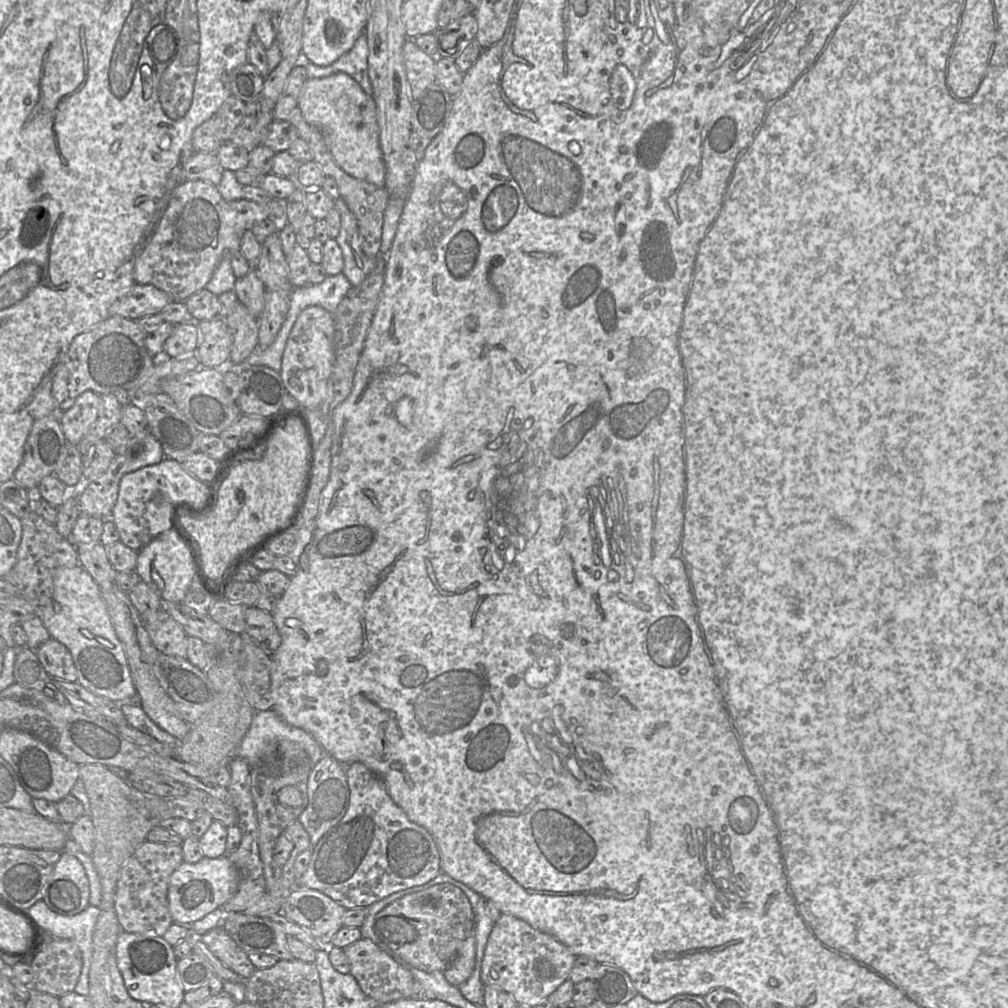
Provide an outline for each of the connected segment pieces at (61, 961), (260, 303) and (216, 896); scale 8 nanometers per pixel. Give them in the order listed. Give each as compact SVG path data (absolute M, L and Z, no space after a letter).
M48 939L30 963L35 973L35 982L26 986L56 997L74 992L82 964L81 951L74 941Z
M252 268L247 275L237 278L233 290L237 295L238 302L243 304L249 313L258 320L264 307L267 289L255 270Z
M228 855L204 857L196 863L181 863L171 874L168 886L169 911L174 923L191 924L222 907L236 893L238 871Z

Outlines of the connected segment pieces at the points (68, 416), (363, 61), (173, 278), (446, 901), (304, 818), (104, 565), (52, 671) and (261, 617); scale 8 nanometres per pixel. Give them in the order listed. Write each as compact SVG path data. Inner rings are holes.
M93 391L81 393L72 407L58 413L67 442L77 445L100 415L101 395Z
M363 33L357 38L353 47L331 65L317 66L303 57L297 65L305 68L307 78L324 78L340 72L346 73L368 95L372 96L372 86L368 75L368 54L367 38Z
M203 180L181 181L171 194L151 239L135 261L134 281L154 285L167 293L172 301L186 301L205 288L223 256L239 250L244 232L269 217L268 207L244 198L227 201L211 183Z
M441 883L433 885L425 890L415 892L412 894L405 895L404 897L397 899L379 911L373 922L373 931L376 936L383 942L386 946L388 946L395 954L401 957L404 961L408 962L415 968L424 971L424 972L444 972L453 960L457 957L463 942L470 936L475 936L475 915L471 906L471 903L465 893L458 887L449 884L449 883Z
M325 754L311 768L307 781L307 803L297 818L310 837L311 847L316 845L319 839L341 820L348 809L350 790L345 766L335 757Z
M78 544L79 564L87 570L94 581L100 585L102 582L116 582L118 572L110 564L106 548L103 544Z
M50 638L35 651L41 665L50 676L77 682L77 670L72 655L63 644Z
M248 607L245 612L245 632L270 651L280 646L281 637L271 613L257 607Z

